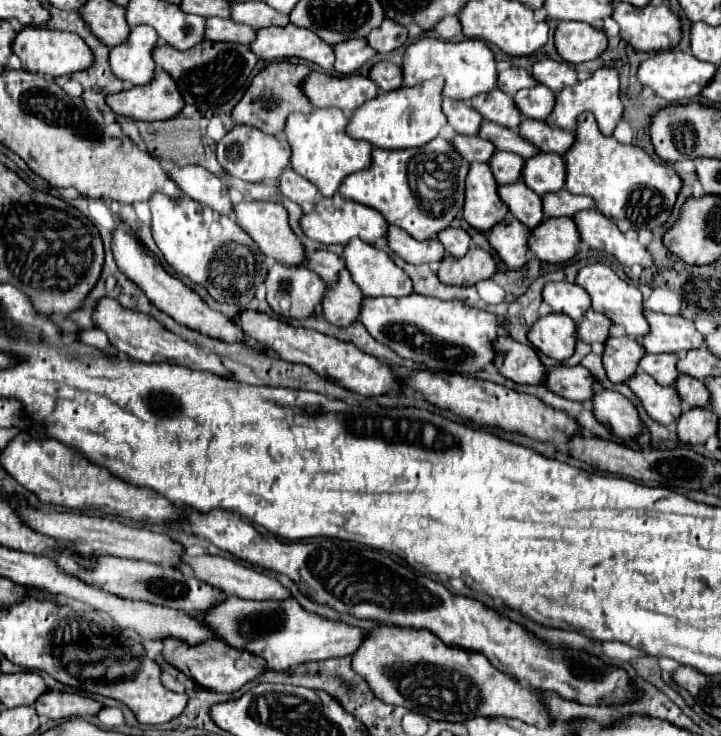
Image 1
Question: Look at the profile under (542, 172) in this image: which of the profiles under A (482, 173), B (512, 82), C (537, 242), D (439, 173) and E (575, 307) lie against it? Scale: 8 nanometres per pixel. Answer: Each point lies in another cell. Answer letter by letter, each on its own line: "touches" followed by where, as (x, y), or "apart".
A: apart
B: apart
C: apart
D: apart
E: apart

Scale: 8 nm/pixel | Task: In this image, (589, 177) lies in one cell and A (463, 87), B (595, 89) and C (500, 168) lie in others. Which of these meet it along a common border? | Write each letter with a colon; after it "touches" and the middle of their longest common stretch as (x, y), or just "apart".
A: apart
B: touches (595, 121)
C: apart

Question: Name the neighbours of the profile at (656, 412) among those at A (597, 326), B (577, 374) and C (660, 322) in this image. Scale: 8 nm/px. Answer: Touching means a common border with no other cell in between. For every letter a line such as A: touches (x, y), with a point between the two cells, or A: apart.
A: apart
B: apart
C: apart

